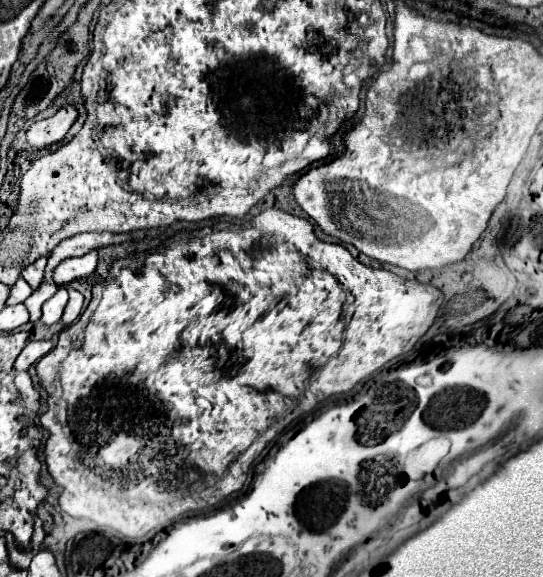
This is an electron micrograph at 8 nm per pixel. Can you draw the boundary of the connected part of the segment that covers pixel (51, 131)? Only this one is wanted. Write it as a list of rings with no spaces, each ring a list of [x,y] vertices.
[[[64,104],[52,118],[34,122],[30,126],[26,138],[34,148],[48,148],[50,144],[54,144],[66,136],[66,132],[70,130],[70,126],[74,124],[76,118],[78,118],[76,106]]]

